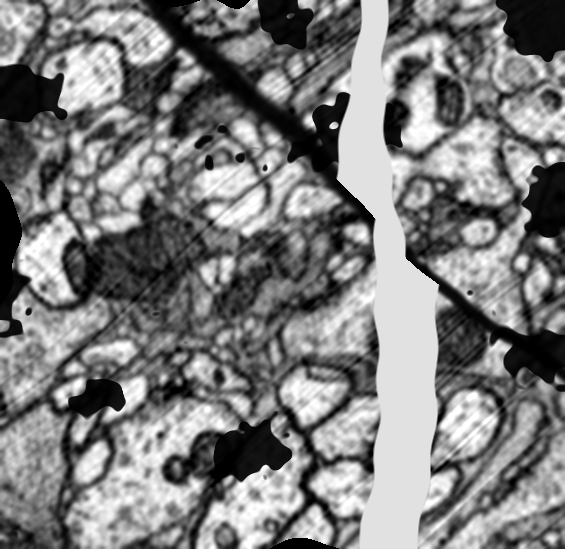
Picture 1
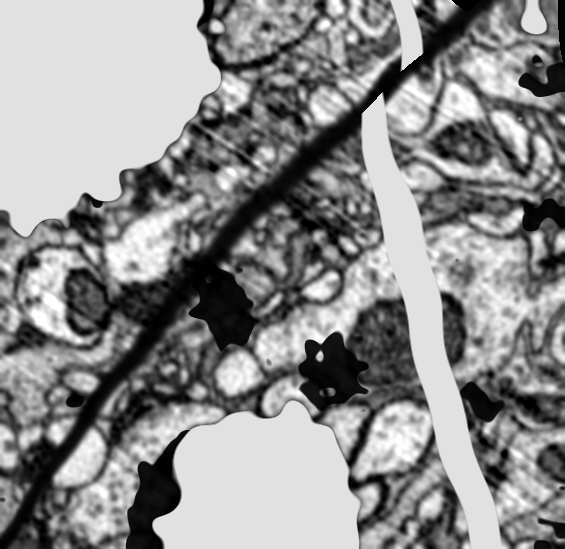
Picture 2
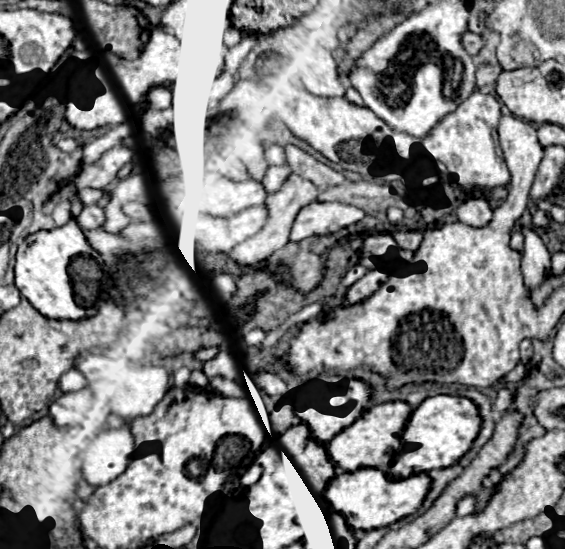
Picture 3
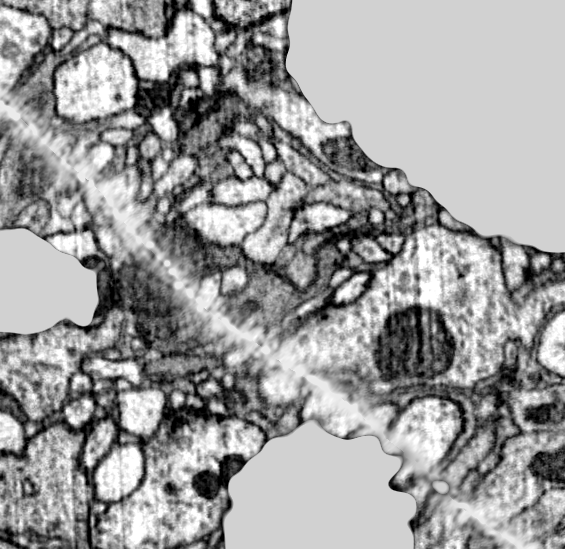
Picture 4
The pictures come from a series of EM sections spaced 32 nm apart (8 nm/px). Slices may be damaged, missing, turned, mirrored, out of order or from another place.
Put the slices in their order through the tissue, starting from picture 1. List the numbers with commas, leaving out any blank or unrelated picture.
1, 3, 4, 2

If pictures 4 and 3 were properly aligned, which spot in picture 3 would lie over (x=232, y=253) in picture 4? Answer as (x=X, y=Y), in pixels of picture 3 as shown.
(x=217, y=262)

